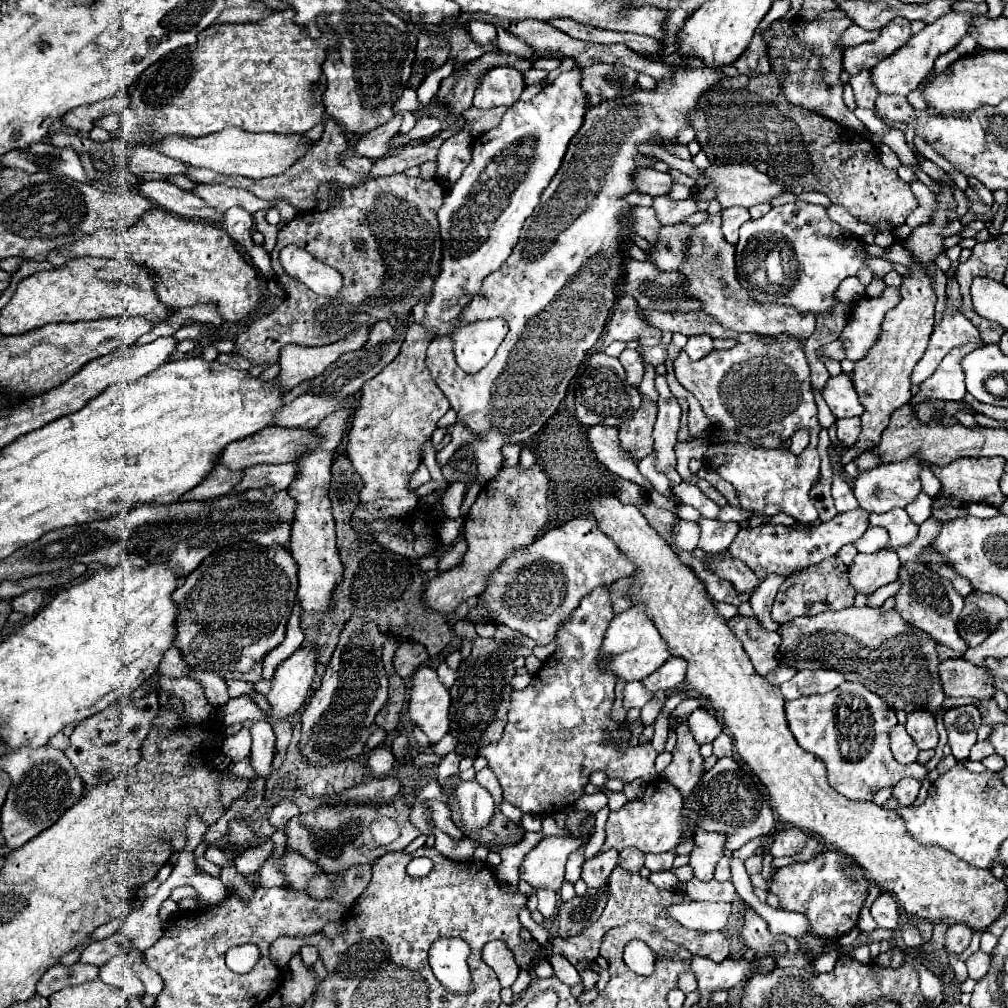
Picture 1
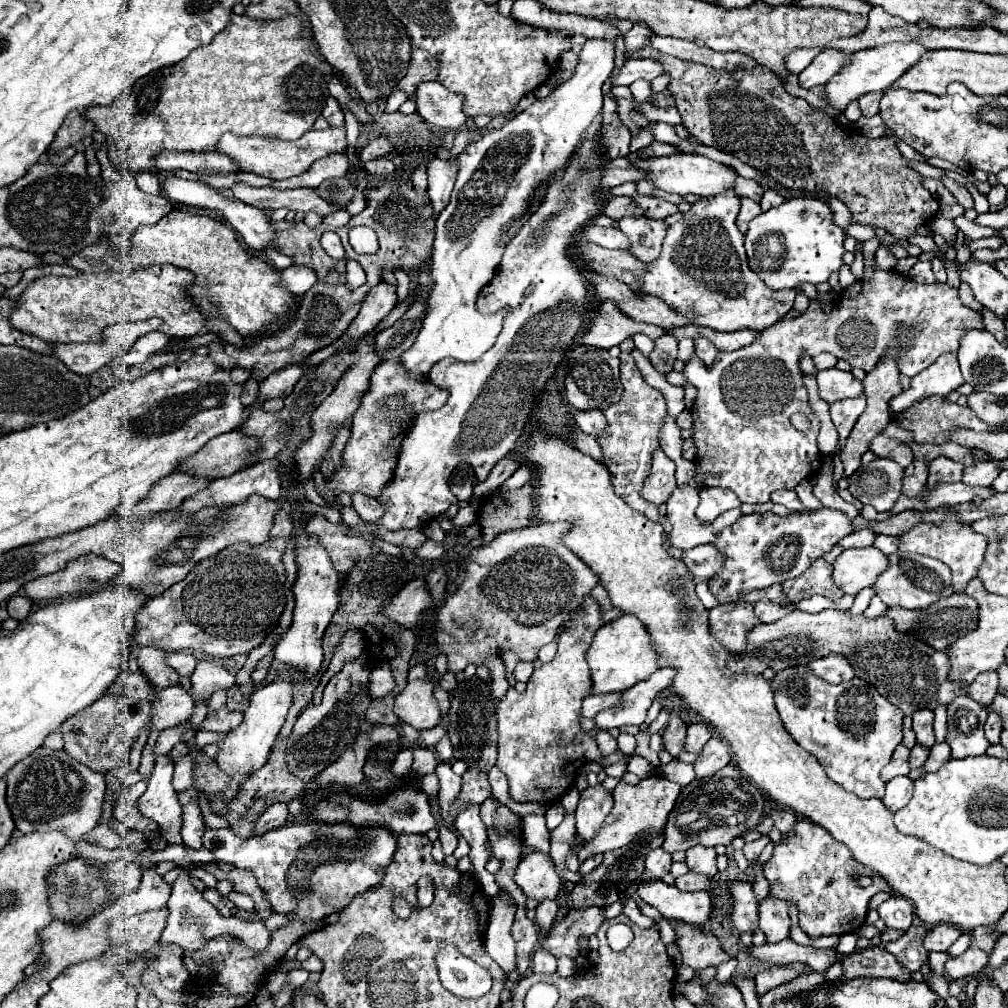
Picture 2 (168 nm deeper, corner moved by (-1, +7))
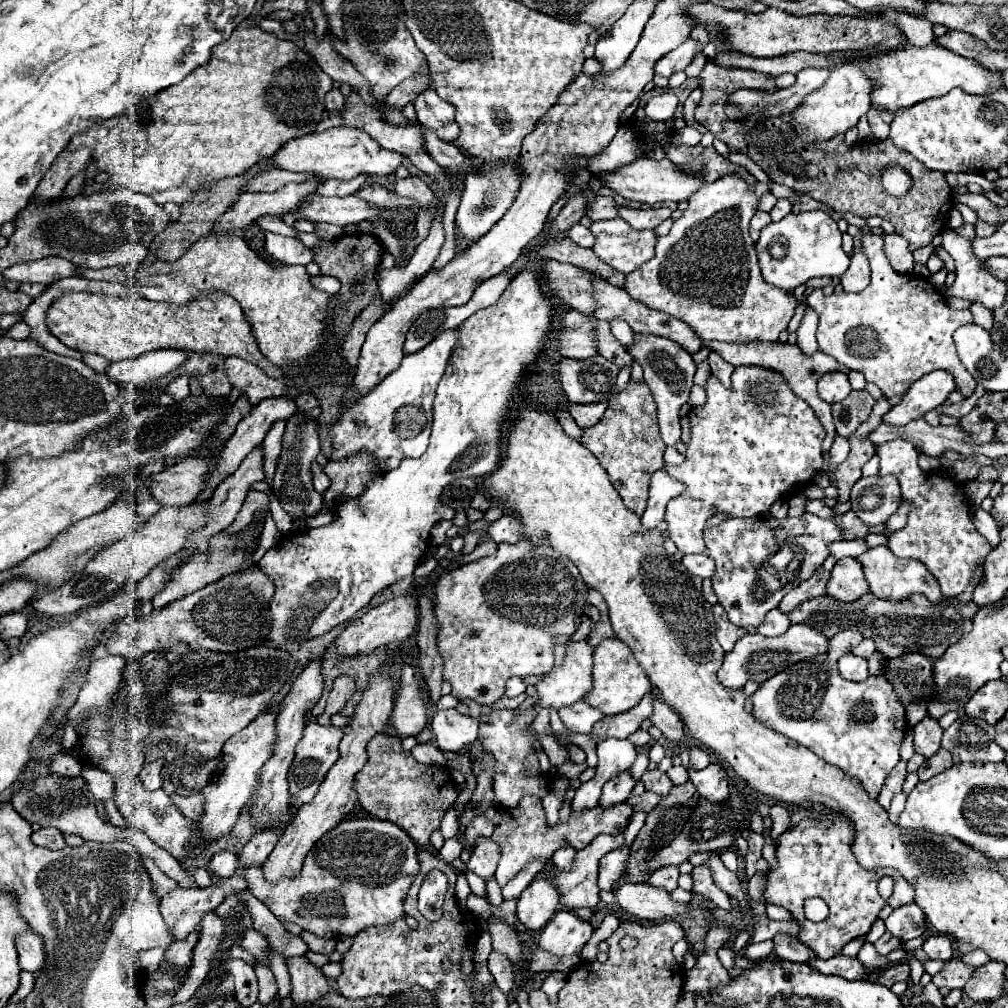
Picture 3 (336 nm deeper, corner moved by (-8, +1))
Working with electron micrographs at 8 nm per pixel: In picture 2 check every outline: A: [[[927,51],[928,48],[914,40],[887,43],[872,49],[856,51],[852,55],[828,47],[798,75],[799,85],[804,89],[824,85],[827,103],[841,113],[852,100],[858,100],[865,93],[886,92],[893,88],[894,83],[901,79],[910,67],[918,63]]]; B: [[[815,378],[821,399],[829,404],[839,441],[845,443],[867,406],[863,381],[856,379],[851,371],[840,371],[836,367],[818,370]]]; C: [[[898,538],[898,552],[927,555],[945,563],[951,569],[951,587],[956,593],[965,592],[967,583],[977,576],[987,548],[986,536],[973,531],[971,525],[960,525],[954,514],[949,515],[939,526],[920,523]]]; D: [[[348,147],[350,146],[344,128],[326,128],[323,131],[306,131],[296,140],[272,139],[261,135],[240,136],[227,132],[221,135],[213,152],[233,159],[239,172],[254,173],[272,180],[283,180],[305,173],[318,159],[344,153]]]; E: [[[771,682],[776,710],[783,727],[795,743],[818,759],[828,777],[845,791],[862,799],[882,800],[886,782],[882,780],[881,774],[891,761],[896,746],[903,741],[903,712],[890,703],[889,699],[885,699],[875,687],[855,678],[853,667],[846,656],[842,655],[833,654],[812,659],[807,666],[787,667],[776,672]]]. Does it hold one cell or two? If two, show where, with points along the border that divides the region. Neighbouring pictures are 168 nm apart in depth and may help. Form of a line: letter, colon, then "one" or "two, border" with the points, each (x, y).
A: two, border (851, 55), (825, 83), (825, 86)
B: two, border (863, 394), (852, 398), (835, 400), (829, 404)
C: one
D: one
E: two, border (807, 666), (814, 675), (831, 683), (854, 678)

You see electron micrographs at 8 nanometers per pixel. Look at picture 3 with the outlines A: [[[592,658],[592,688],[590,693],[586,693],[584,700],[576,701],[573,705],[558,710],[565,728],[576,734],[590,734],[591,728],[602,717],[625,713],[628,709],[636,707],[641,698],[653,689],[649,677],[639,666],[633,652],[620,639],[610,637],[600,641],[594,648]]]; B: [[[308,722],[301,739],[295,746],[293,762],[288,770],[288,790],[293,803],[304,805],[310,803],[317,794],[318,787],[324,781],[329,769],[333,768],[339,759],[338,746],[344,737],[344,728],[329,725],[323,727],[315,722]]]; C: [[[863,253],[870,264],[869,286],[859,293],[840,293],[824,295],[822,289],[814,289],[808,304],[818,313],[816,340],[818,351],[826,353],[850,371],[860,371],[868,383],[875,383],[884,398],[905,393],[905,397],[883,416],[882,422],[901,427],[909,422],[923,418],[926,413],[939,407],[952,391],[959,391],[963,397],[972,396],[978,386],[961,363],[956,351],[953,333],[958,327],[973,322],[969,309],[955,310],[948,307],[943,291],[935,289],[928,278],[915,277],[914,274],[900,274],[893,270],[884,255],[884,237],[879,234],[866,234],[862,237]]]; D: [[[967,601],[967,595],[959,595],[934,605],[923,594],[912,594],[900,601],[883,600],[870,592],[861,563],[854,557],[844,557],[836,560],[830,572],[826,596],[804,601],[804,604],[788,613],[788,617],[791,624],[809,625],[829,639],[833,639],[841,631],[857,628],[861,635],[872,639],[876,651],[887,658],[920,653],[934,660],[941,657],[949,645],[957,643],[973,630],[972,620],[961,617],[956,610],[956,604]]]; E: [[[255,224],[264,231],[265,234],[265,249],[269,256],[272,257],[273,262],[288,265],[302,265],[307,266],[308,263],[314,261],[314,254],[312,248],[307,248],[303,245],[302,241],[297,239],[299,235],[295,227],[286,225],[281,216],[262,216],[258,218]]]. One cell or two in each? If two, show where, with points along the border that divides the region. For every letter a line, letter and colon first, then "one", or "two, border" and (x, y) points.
A: two, border (584, 699), (586, 703), (597, 708), (604, 715)
B: one
C: two, border (956, 388), (953, 377), (946, 370), (937, 369), (921, 376), (904, 392)
D: two, border (869, 592), (865, 592), (850, 602), (826, 596)
E: two, border (266, 232), (270, 231), (296, 238)

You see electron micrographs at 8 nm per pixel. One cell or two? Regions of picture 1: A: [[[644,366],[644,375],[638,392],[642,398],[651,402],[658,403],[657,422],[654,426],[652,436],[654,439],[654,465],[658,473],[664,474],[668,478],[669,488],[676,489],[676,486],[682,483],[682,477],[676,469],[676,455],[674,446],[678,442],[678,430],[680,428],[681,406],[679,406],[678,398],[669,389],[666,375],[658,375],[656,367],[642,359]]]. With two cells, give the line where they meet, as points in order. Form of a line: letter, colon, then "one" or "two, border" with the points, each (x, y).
A: two, border (658, 375), (654, 380), (658, 402)

